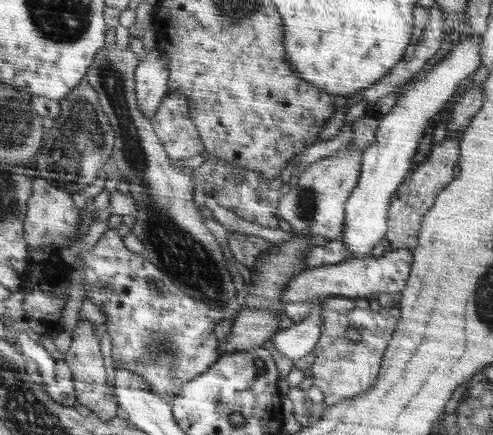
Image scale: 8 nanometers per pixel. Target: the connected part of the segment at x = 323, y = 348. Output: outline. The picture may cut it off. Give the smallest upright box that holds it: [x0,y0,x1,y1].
[310,306,401,407]

